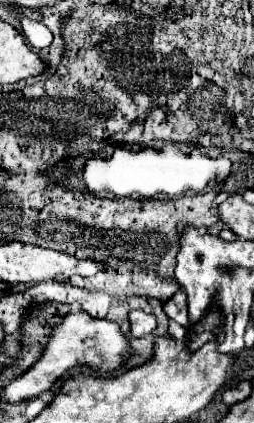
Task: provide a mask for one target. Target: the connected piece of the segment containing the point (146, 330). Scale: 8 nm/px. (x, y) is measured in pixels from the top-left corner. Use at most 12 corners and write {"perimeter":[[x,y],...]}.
{"perimeter":[[129,311],[131,335],[149,335],[155,317],[141,311]]}

